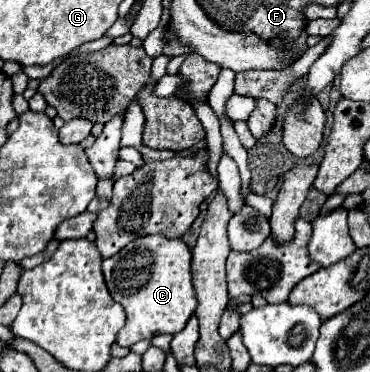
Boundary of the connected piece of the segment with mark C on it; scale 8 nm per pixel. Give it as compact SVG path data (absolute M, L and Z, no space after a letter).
M164 235L138 237L136 241L128 243L124 249L120 249L120 253L104 259L102 271L104 271L104 279L106 279L112 299L118 301L128 315L126 325L118 333L118 339L116 339L116 343L122 347L130 347L132 343L136 343L140 339L150 339L156 333L174 335L184 329L184 325L196 311L198 301L196 301L196 291L192 287L192 251L188 249L188 245L182 239L168 239Z

